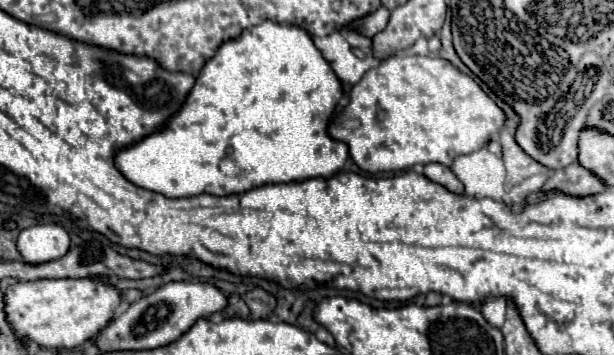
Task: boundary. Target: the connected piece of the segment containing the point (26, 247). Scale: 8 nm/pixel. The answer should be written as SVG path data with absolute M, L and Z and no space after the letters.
M58 224L30 226L20 232L16 248L26 264L44 264L62 258L68 252L70 236Z

